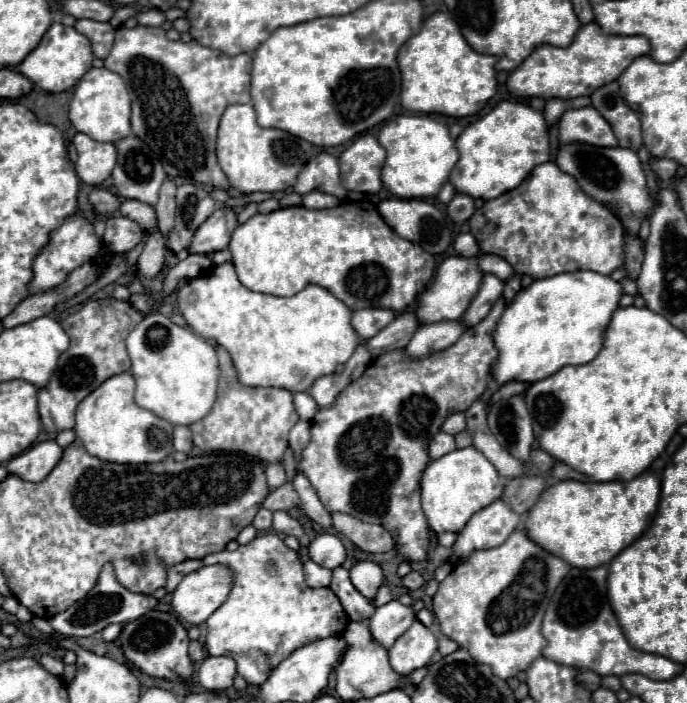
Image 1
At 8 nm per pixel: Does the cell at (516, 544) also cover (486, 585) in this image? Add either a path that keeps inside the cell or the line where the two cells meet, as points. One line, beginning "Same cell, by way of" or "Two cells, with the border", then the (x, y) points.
Same cell, by way of (509, 569)

